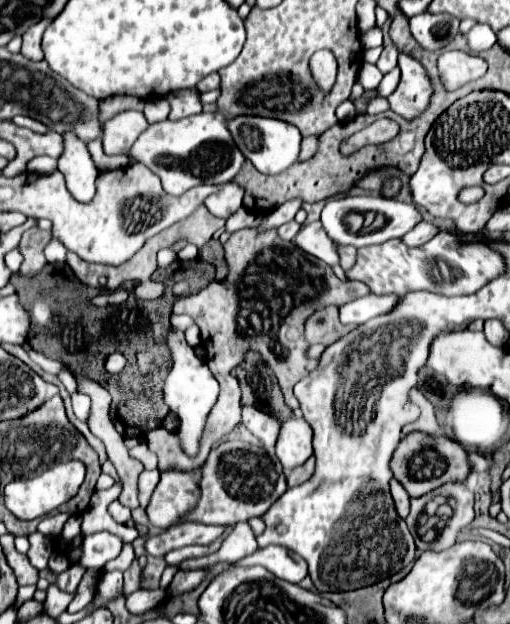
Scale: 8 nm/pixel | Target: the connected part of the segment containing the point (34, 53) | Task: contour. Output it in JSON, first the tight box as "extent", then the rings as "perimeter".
{"extent":[21,20,49,60],"perimeter":[[[43,20],[35,26],[31,26],[25,34],[23,34],[23,48],[21,48],[21,54],[29,60],[43,60],[43,50],[41,50],[41,36],[47,28],[49,20]]]}

